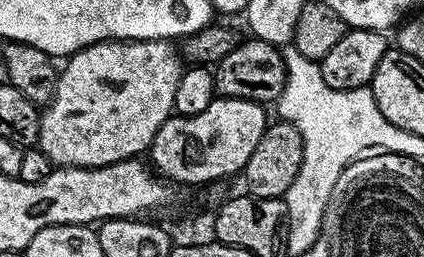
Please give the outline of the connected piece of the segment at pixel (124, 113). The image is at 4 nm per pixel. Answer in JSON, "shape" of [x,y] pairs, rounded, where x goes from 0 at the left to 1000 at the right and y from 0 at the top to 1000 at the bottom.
{"shape":[[[399,156],[241,160],[172,210],[144,257],[137,335],[116,409],[97,428],[87,576],[125,638],[160,658],[233,658],[276,626],[304,626],[342,599],[368,510],[410,440],[415,323],[434,265],[422,195]]]}

